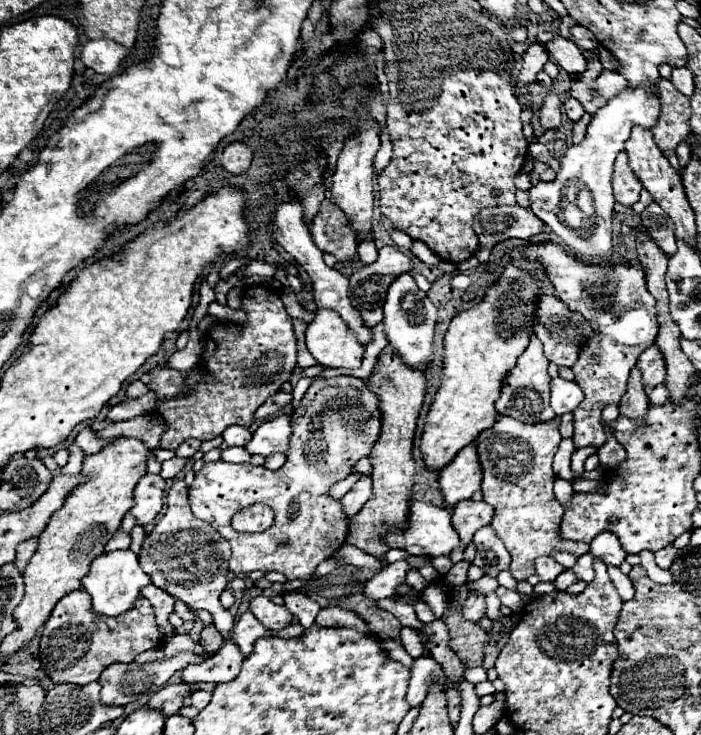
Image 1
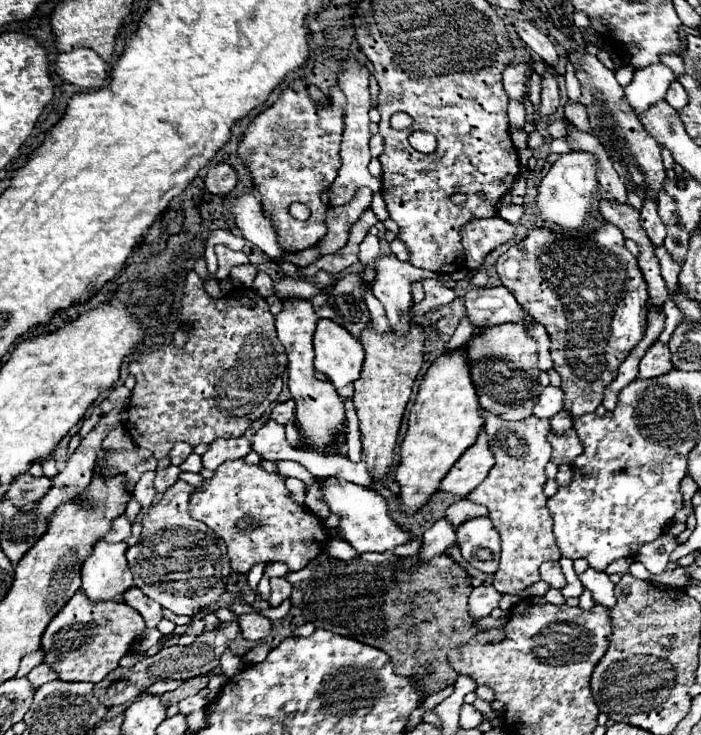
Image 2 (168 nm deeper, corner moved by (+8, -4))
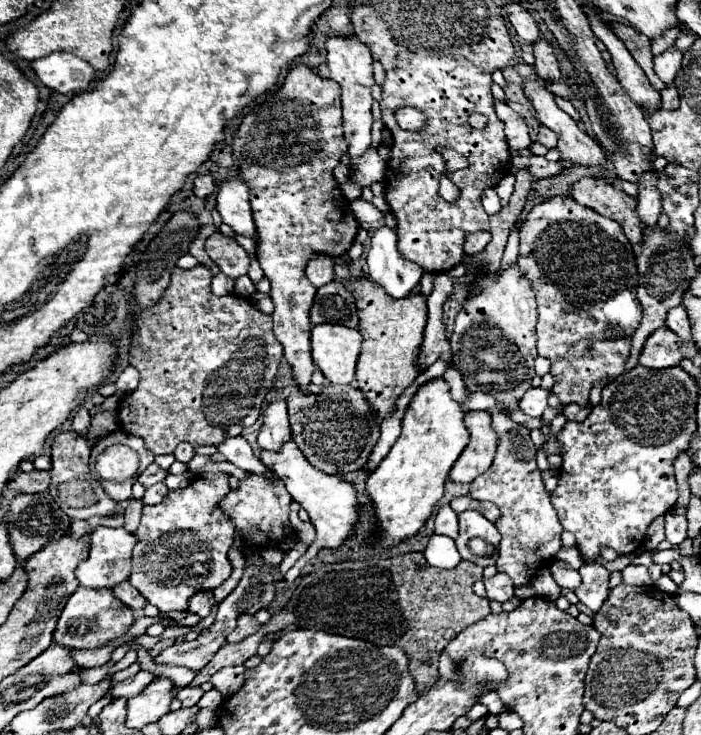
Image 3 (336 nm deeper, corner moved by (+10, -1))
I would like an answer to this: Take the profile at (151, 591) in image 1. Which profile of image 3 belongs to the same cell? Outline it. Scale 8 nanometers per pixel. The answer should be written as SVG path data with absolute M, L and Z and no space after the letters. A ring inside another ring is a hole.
M127 580L121 582L121 584L117 584L117 586L113 588L113 594L115 594L115 598L119 598L123 604L127 604L127 606L129 606L133 612L137 612L137 614L141 614L143 608L147 606L147 602L145 602L145 598L139 594L139 590L133 588Z

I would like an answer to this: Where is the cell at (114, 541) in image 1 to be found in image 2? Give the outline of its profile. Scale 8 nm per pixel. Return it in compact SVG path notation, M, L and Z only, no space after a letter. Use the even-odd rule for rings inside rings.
M119 515L115 521L111 521L111 531L105 535L105 541L111 541L111 543L119 543L119 541L125 541L131 533L131 523L127 519L127 515Z

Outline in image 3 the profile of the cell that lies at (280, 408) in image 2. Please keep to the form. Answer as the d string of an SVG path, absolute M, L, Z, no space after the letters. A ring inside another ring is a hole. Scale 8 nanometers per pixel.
M353 384L329 386L317 394L295 394L287 398L293 440L307 460L325 474L347 474L365 468L373 446L379 440L379 420L373 418L361 390Z

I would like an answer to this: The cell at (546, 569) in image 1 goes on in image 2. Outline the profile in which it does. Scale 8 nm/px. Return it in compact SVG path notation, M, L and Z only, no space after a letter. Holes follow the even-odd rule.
M547 561L541 565L541 579L547 581L551 587L555 589L563 589L565 587L565 577L561 573L561 565L559 561Z

